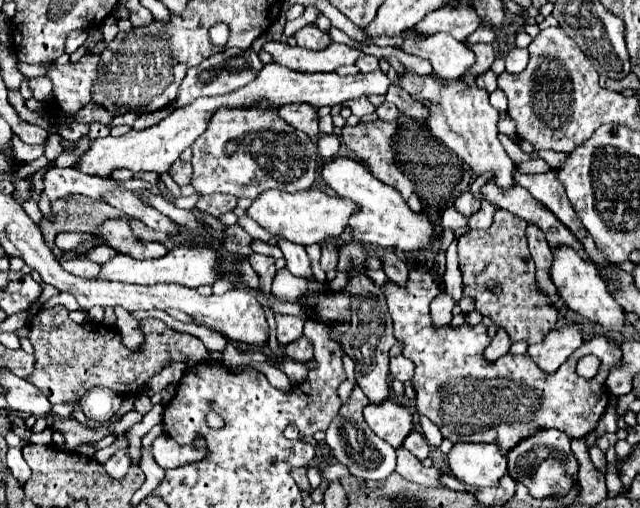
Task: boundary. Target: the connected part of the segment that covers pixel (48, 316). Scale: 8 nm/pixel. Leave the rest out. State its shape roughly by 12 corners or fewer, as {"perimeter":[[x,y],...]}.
{"perimeter":[[63,305],[31,319],[25,379],[51,403],[93,385],[141,395],[167,361],[209,359],[201,339],[143,319],[129,351],[115,329]]}

